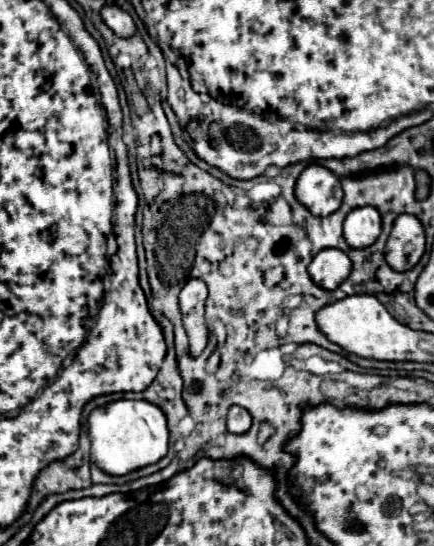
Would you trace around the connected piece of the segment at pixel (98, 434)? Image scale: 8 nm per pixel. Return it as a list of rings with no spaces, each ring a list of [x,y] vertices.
[[[117,400],[99,406],[89,414],[89,438],[93,464],[111,476],[123,476],[143,466],[155,464],[167,454],[167,418],[161,408],[147,400]]]

